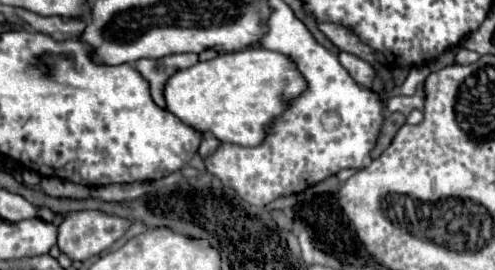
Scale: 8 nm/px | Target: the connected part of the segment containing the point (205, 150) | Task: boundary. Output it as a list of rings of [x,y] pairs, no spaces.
[[[205,135],[205,137],[203,137],[203,143],[201,143],[201,147],[199,147],[199,155],[201,155],[203,159],[207,159],[209,155],[215,153],[215,149],[217,149],[219,145],[221,145],[221,141],[215,139],[215,135]]]

